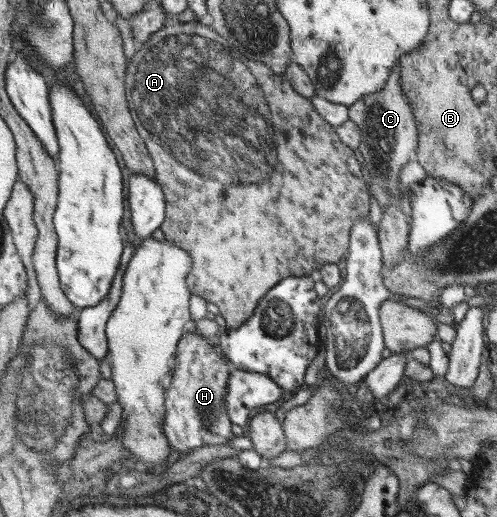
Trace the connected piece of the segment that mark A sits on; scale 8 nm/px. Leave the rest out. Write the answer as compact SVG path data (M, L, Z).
M180 20L166 23L160 31L142 43L142 46L137 47L129 61L127 88L130 110L136 120L137 129L149 147L157 170L156 180L162 186L165 195L166 221L161 227L164 237L172 244L178 244L178 247L190 252L190 256L194 256L194 270L189 276L189 288L192 294L219 307L220 314L228 322L228 329L236 331L246 320L250 320L258 304L277 287L278 283L282 282L282 279L308 277L312 270L320 271L325 264L339 263L346 254L349 254L354 226L361 219L366 219L372 208L373 196L370 195L369 186L364 180L366 171L363 164L358 162L354 149L344 144L338 136L337 127L326 121L314 107L312 100L298 93L285 75L274 72L264 62L250 60L244 56L212 26L200 24L200 21L196 20L190 22Z

